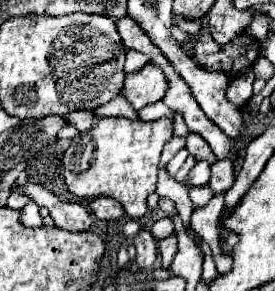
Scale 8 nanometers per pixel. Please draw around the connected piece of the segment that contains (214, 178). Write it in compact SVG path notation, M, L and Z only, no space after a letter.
M219 159L211 165L209 185L215 193L223 193L223 191L231 189L231 185L233 185L233 165L231 165L231 161Z

